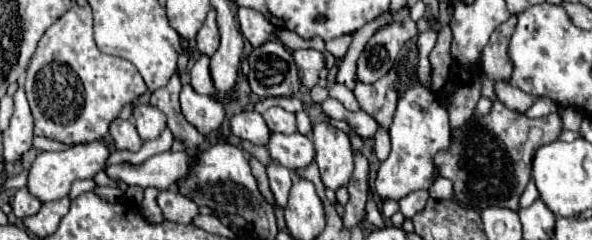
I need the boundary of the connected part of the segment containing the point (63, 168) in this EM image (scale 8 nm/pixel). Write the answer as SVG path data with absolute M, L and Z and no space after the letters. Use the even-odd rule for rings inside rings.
M106 139L78 143L66 151L42 151L30 167L28 189L40 201L62 199L64 195L70 193L70 187L76 179L92 179L98 171L102 171L106 167L106 159L110 157L110 153L112 153L112 149Z

